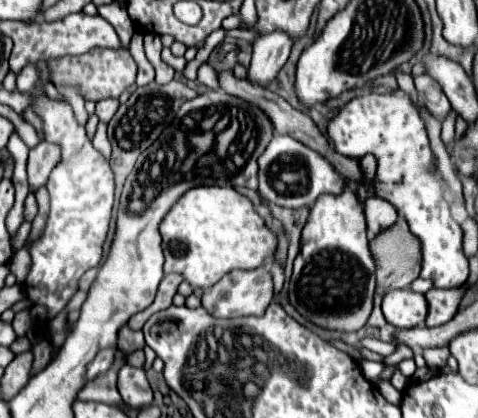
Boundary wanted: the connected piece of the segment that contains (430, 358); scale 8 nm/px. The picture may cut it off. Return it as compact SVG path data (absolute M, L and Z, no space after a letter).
M438 346L438 348L426 348L424 350L424 358L426 358L426 364L430 368L442 368L446 366L446 360L450 356L450 350L446 346Z

